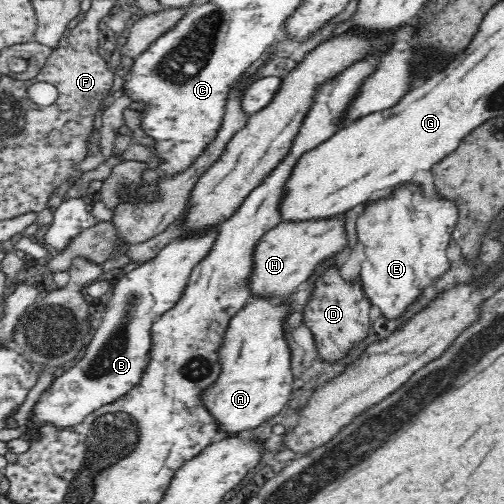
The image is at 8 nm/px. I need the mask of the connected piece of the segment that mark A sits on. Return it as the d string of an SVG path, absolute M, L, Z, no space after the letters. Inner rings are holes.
M254 298L230 319L217 350L220 376L200 394L200 403L209 412L222 438L238 437L244 431L250 432L262 427L264 422L272 421L274 416L280 414L286 402L289 402L294 386L291 372L294 363L289 360L289 346L282 331L282 319L286 313L287 308L282 301Z

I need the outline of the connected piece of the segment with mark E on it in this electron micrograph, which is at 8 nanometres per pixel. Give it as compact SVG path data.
M403 183L388 196L368 203L357 216L356 232L358 240L363 244L363 261L359 270L359 278L370 304L376 304L388 319L404 312L420 291L438 275L448 270L449 260L446 257L446 246L450 242L452 228L456 226L458 206L452 200L446 200L440 194L426 195L420 183Z

